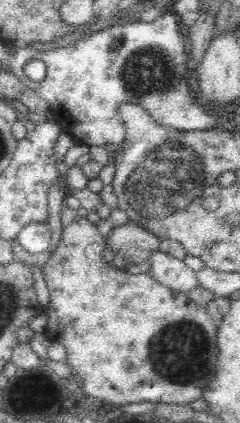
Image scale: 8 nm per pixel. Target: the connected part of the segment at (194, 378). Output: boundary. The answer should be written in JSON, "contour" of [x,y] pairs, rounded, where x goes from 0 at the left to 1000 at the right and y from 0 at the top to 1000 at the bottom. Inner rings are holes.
{"contour":[[[333,508],[258,541],[246,579],[175,634],[204,686],[204,716],[175,733],[200,742],[192,799],[275,823],[275,856],[338,901],[329,924],[417,948],[504,962],[600,948],[783,955],[838,946],[850,915],[892,901],[904,875],[908,759],[867,745],[854,726],[792,709],[775,693],[667,671],[621,643],[571,648],[600,652],[617,695],[500,695],[508,671],[533,662],[517,662],[517,634],[479,636],[467,622],[425,617],[438,565],[404,532]]]}

